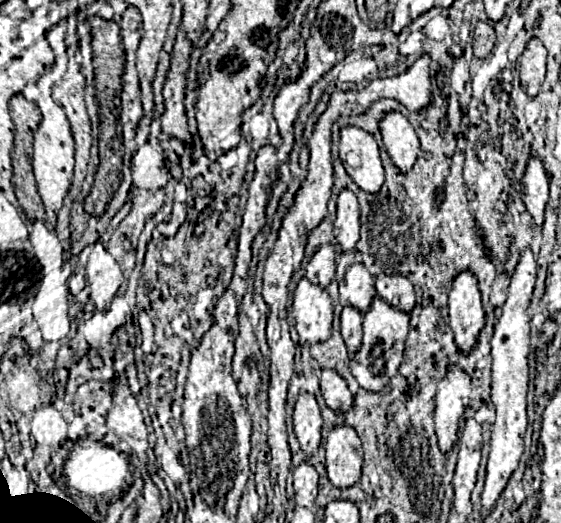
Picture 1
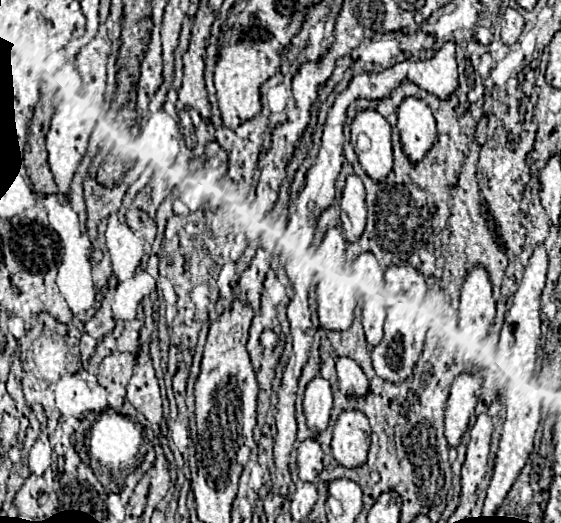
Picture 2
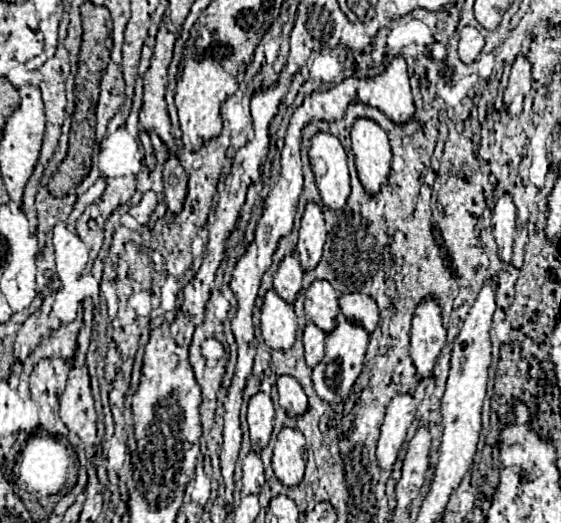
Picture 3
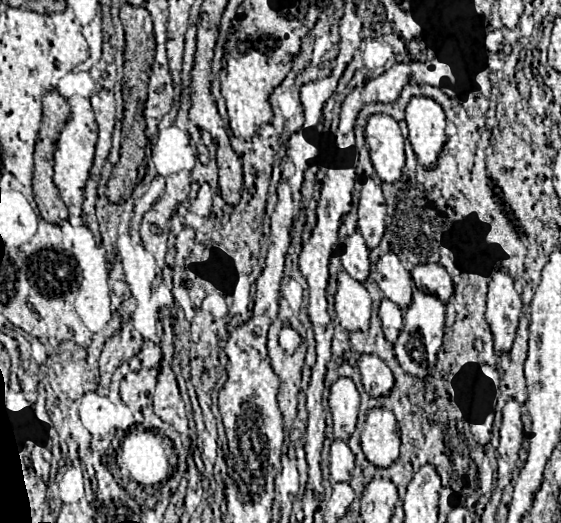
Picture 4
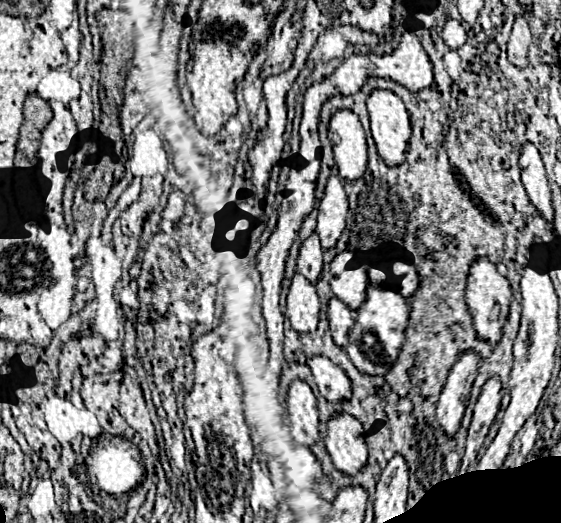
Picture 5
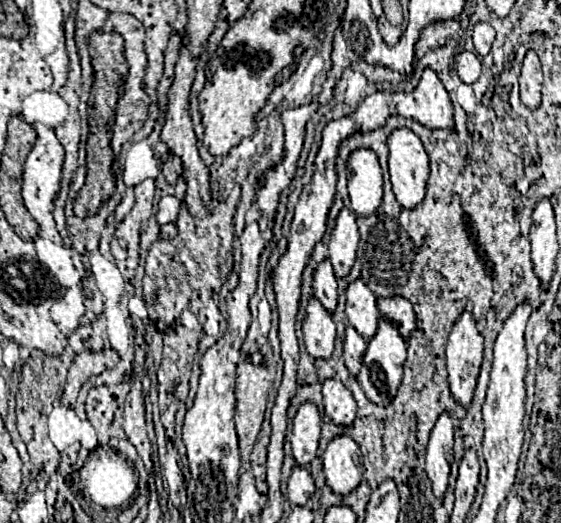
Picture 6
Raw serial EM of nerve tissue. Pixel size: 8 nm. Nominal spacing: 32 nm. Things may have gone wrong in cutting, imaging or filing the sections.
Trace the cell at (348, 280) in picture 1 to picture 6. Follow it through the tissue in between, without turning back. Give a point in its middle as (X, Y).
(361, 304)

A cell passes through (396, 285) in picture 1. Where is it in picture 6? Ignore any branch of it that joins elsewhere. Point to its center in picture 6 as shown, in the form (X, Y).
(399, 311)

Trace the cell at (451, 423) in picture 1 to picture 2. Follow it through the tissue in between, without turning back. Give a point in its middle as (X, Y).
(464, 399)

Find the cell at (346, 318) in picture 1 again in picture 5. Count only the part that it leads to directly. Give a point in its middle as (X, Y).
(341, 318)

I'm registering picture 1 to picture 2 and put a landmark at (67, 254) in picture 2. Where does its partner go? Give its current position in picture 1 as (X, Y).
(48, 284)

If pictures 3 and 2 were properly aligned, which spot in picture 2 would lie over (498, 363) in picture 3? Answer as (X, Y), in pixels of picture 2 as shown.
(547, 347)

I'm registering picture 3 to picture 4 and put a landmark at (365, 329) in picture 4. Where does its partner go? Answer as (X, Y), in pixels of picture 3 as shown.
(288, 352)

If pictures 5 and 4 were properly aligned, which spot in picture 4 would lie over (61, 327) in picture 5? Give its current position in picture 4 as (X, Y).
(102, 330)

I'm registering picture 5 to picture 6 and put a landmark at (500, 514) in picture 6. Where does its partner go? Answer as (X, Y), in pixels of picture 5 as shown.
(516, 440)

